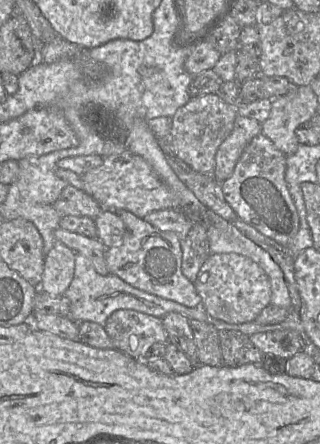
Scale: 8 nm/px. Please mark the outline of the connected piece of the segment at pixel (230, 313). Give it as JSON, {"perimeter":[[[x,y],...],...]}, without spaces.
{"perimeter":[[[236,253],[209,255],[194,281],[206,312],[229,324],[254,321],[271,304],[271,286],[265,271],[250,258]]]}

